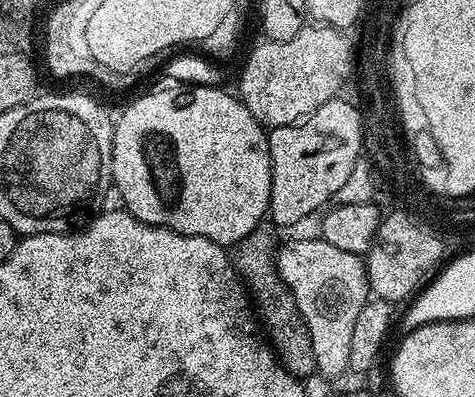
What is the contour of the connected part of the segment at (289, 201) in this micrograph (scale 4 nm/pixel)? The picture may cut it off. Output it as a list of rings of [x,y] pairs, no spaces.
[[[342,96],[335,97],[321,103],[310,117],[294,125],[276,125],[268,132],[271,156],[269,217],[276,226],[295,225],[310,213],[318,214],[344,186],[361,158],[365,149],[365,117],[360,106],[358,109],[353,102],[343,100]]]

